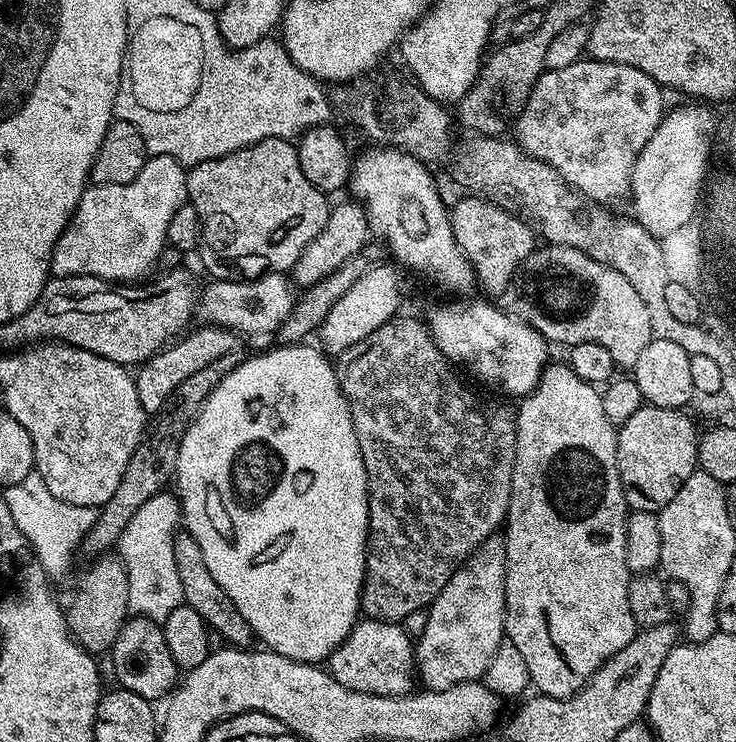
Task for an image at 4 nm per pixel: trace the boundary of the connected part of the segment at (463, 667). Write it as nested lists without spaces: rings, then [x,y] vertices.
[[[497,534],[486,538],[475,552],[456,569],[446,586],[427,609],[425,632],[415,641],[415,675],[425,689],[441,692],[462,682],[480,680],[486,674],[494,654],[505,643],[504,615],[506,614],[506,546],[504,536]]]

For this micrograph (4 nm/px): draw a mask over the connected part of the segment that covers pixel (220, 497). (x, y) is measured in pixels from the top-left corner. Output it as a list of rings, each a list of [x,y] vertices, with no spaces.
[[[307,343],[275,347],[261,356],[249,355],[237,368],[230,370],[222,382],[218,382],[182,438],[174,484],[180,487],[178,497],[183,527],[196,539],[198,546],[202,546],[202,554],[206,557],[210,574],[214,574],[214,582],[218,582],[218,586],[230,594],[230,602],[238,606],[242,618],[246,618],[251,626],[255,639],[261,640],[265,649],[286,658],[303,664],[319,665],[327,661],[351,633],[362,612],[360,591],[364,589],[364,566],[368,562],[368,475],[362,462],[352,415],[329,357],[315,347],[308,348]]]

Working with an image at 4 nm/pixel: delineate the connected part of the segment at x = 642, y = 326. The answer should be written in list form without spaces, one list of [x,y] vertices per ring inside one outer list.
[[[582,255],[582,270],[596,280],[598,299],[590,318],[586,322],[577,322],[576,334],[581,338],[594,338],[606,350],[610,350],[610,356],[614,358],[617,369],[635,369],[638,357],[642,350],[646,350],[648,343],[652,341],[652,323],[650,322],[650,310],[646,310],[646,302],[642,294],[634,286],[630,286],[630,278],[622,274],[616,268],[591,260],[588,256]]]

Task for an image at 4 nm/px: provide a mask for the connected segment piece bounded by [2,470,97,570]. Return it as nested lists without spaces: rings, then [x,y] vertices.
[[[35,470],[26,474],[22,482],[3,489],[2,498],[6,506],[10,506],[12,525],[22,533],[27,547],[36,551],[35,559],[48,570],[62,567],[71,558],[72,551],[81,547],[84,535],[96,521],[97,509],[74,506],[70,502],[62,502],[62,498],[54,498],[54,494],[50,494],[50,486],[42,482],[40,473]]]

